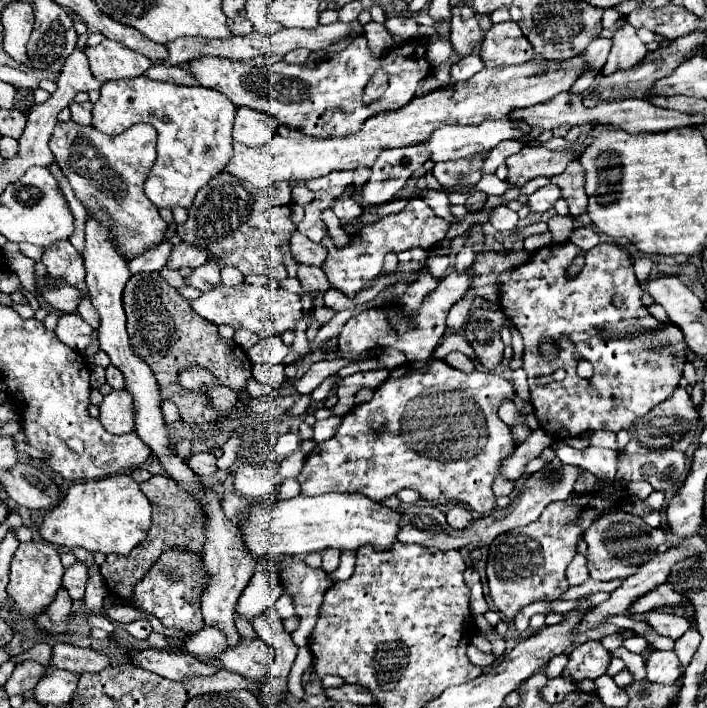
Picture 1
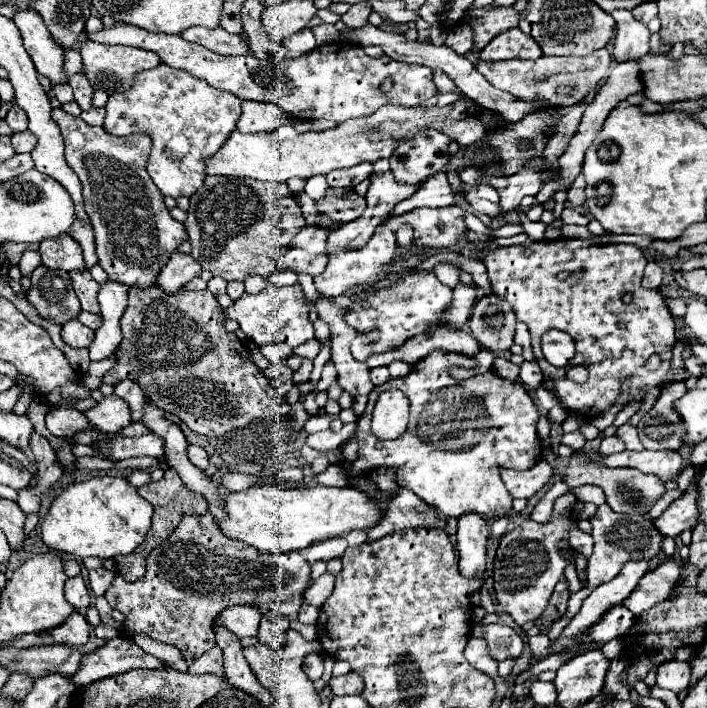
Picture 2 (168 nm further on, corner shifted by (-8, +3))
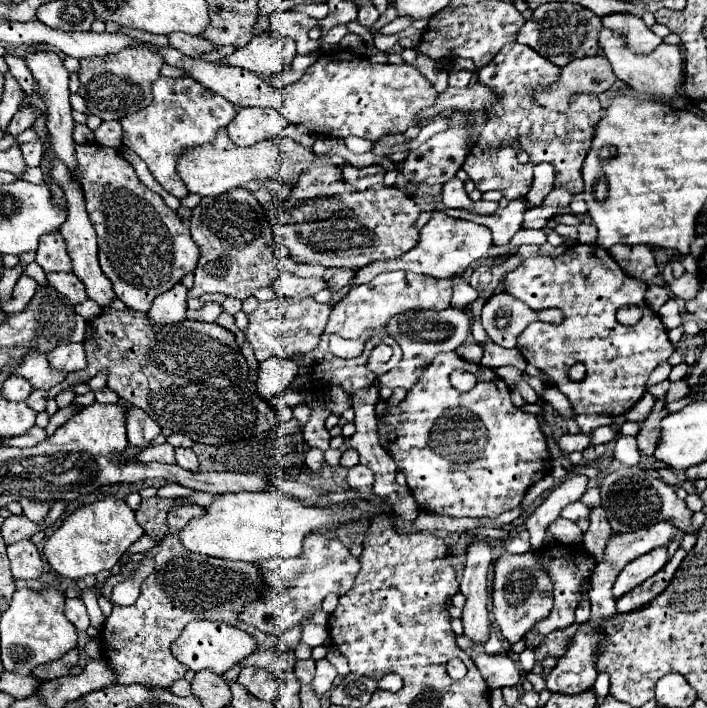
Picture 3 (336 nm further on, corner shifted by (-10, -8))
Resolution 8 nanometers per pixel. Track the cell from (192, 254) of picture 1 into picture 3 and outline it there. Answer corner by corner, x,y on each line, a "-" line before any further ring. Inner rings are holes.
176,284
172,290
156,296
148,318
154,324
176,324
186,318
186,294
188,290
182,284

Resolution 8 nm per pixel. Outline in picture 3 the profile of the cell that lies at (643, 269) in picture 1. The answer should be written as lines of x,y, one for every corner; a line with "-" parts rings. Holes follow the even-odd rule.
652,284
652,286
646,290
646,306
648,306
650,310
654,310
654,312
658,312
660,306
662,306
668,298
670,298
670,294
668,294
668,290
662,288
662,286
654,286
654,284

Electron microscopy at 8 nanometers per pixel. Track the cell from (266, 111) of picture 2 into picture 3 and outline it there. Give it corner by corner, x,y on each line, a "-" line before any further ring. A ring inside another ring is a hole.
240,108
238,116
228,124
228,138
236,146
252,146
260,140
276,138
286,128
286,118
270,108

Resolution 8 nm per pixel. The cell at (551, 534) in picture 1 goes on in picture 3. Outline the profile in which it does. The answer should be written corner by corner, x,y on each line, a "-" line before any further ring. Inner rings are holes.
526,552
520,556
504,554
494,564
494,584
492,584
492,600
494,600
494,620
500,626
502,636
514,644
518,642
536,622
546,618
552,610
552,580
540,568
540,552

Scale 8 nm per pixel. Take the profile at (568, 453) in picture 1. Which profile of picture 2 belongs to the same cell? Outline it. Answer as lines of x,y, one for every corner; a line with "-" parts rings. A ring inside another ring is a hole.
604,437
602,443
600,443
600,449
598,449
600,455
612,455
612,453
618,453
618,451
624,451
624,443
616,437

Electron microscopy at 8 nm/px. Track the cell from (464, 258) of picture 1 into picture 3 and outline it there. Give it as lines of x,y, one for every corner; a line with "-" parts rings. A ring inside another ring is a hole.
446,308
440,312
424,312
424,310
412,310
412,312
402,312
392,316
386,328
388,336
392,336
398,346
404,352
404,358
400,360
398,368
390,370
388,374
378,378
378,386
390,386
390,388
404,388
406,392
412,390
412,386
418,382
418,374
432,364
434,356
440,352
452,352
456,350
466,338
470,336
470,318
464,310
458,308
-
434,322
434,326
430,324

